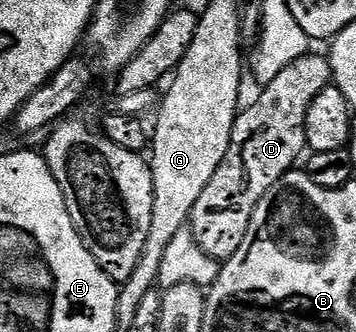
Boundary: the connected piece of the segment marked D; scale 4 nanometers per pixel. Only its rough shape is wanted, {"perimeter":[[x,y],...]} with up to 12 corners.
{"perimeter":[[310,52],[238,113],[188,229],[207,256],[243,244],[261,197],[306,153],[333,81]]}

